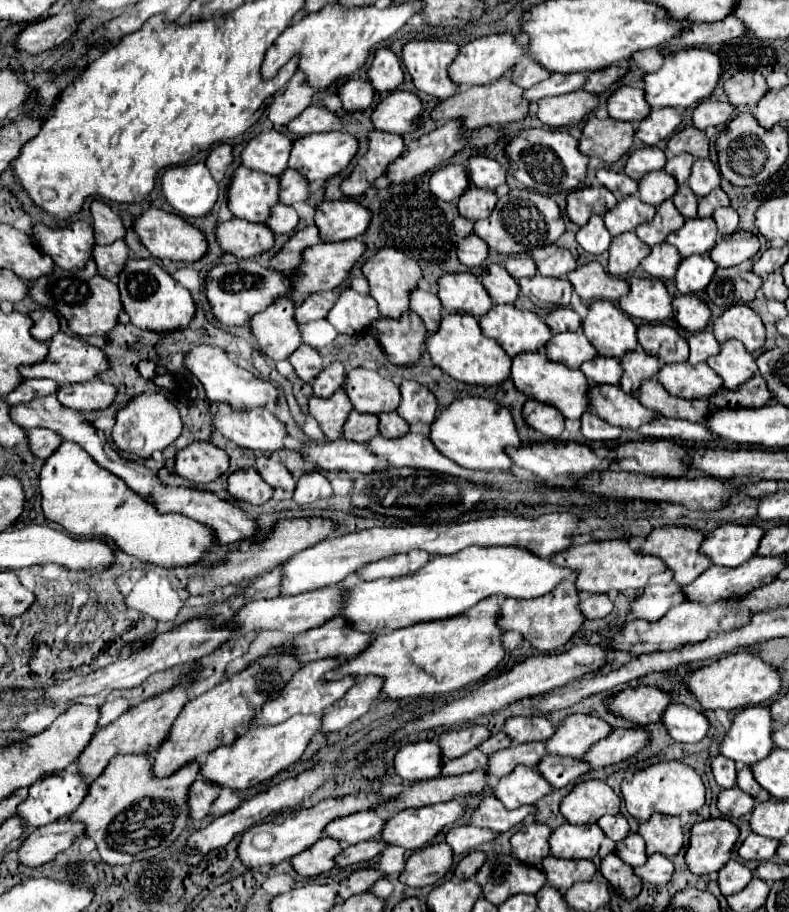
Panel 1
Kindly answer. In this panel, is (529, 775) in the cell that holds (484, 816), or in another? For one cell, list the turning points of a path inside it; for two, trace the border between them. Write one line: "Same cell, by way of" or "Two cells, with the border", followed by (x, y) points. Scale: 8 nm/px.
Two cells, with the border (494, 795), (496, 798), (499, 798), (504, 803), (504, 806), (507, 809), (510, 810), (515, 810), (527, 805), (536, 805)

